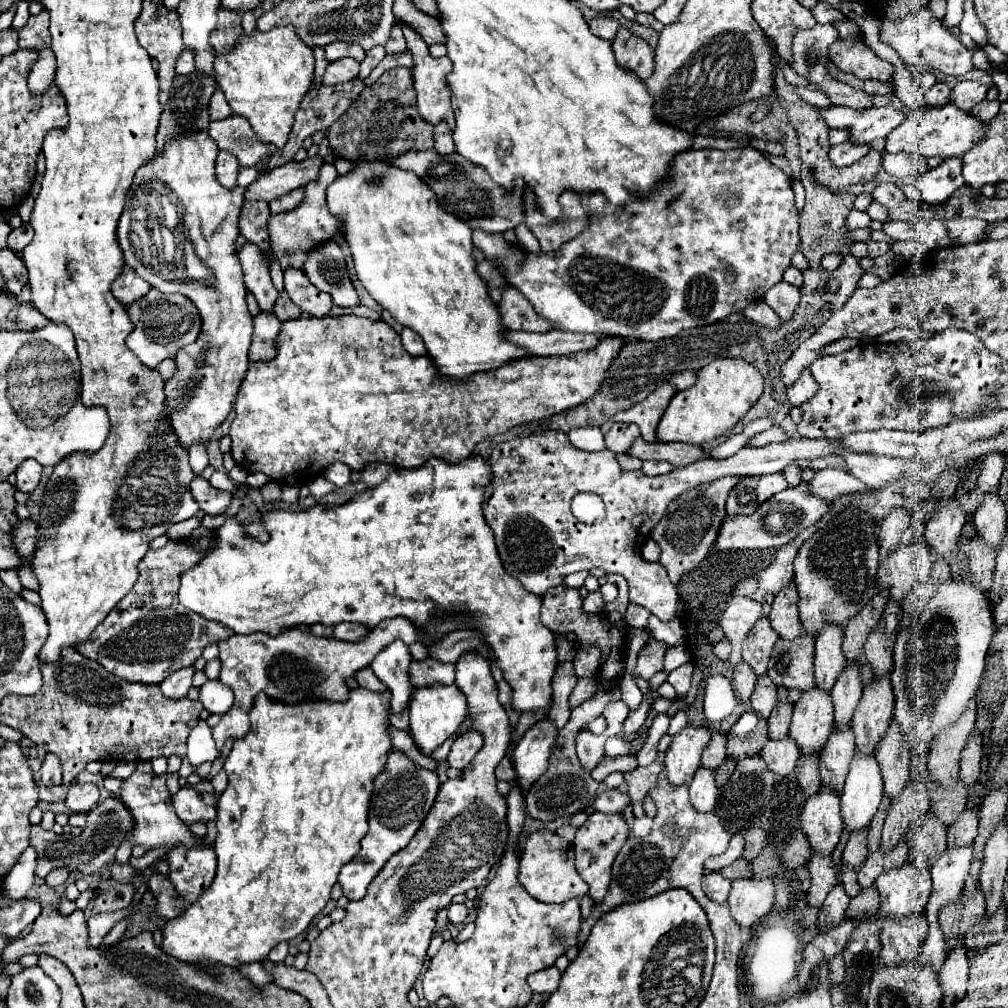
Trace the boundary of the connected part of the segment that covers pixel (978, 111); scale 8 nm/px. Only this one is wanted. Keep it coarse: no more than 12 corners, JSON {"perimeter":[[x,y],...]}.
{"perimeter":[[984,100],[972,108],[978,120],[990,120],[996,116],[1000,102]]}

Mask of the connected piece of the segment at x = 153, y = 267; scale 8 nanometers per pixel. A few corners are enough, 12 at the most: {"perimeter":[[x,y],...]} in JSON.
{"perimeter":[[206,132],[144,164],[118,224],[126,264],[190,298],[198,340],[166,406],[208,442],[248,370],[234,242],[246,188]]}

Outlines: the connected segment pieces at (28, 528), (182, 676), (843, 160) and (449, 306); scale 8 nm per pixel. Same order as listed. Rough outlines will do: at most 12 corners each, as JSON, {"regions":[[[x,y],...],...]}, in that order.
{"regions":[[[20,520],[12,530],[16,552],[28,560],[36,552],[38,524]],[[194,668],[172,672],[160,690],[170,700],[180,700],[192,686]],[[844,142],[830,148],[834,166],[850,166],[870,152],[870,144]],[[414,172],[328,186],[358,280],[444,376],[532,356],[504,336],[472,228]]]}

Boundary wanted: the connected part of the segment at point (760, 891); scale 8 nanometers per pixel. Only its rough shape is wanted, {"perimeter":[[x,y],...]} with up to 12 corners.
{"perimeter":[[734,880],[730,914],[752,928],[774,906],[774,884]]}

